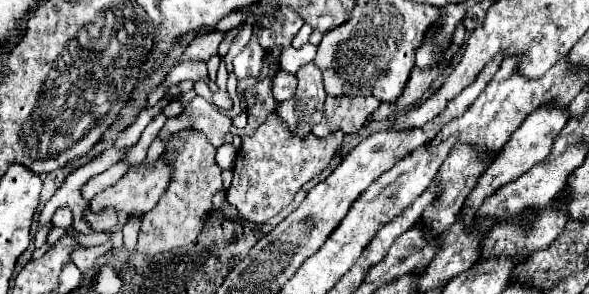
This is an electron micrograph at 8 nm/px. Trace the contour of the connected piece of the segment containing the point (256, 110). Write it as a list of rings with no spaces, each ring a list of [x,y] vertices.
[[[271,75],[247,91],[247,105],[249,123],[245,125],[245,129],[237,129],[235,125],[231,127],[231,133],[241,137],[253,135],[253,131],[257,131],[257,127],[267,119],[267,115],[273,113],[273,109],[277,107],[277,101],[271,97]]]

